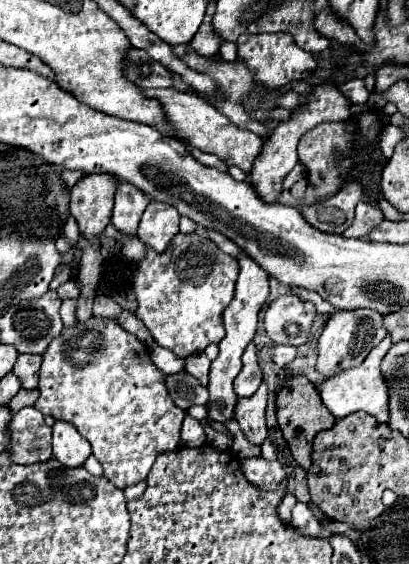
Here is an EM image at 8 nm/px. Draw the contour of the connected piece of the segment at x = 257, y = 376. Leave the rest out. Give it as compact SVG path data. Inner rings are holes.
M251 343L243 353L243 369L235 377L235 393L239 397L251 397L259 389L261 381L263 381L263 371L257 363L257 347L255 343Z

